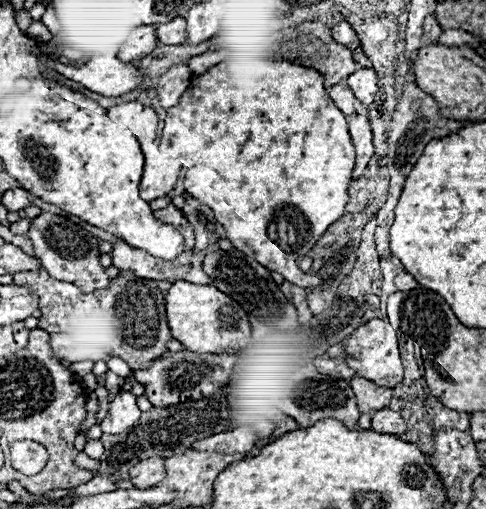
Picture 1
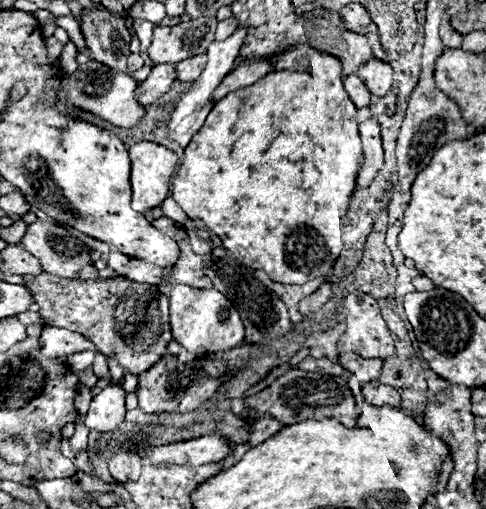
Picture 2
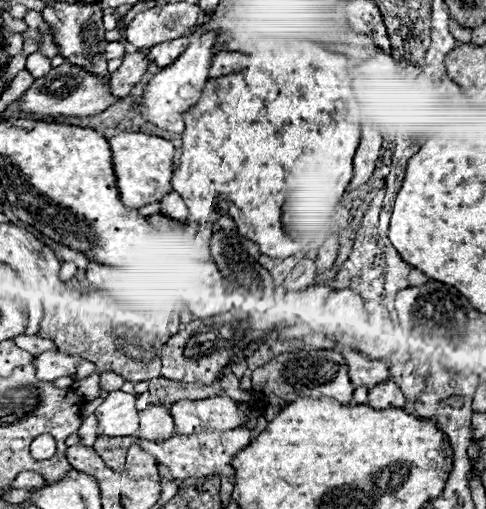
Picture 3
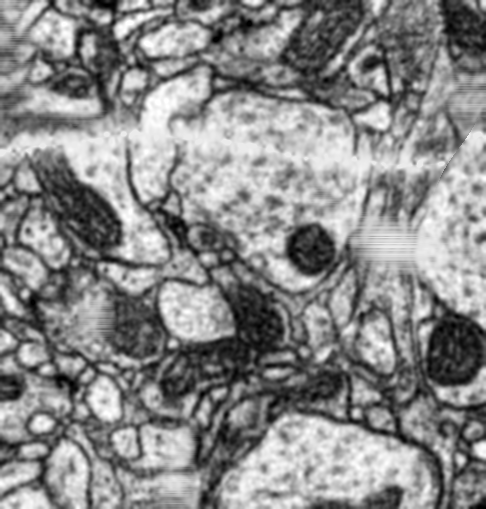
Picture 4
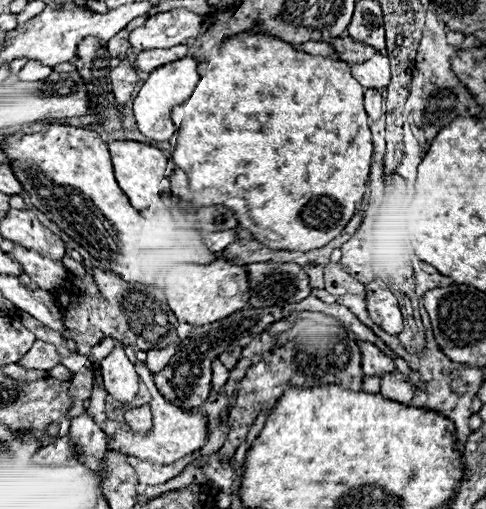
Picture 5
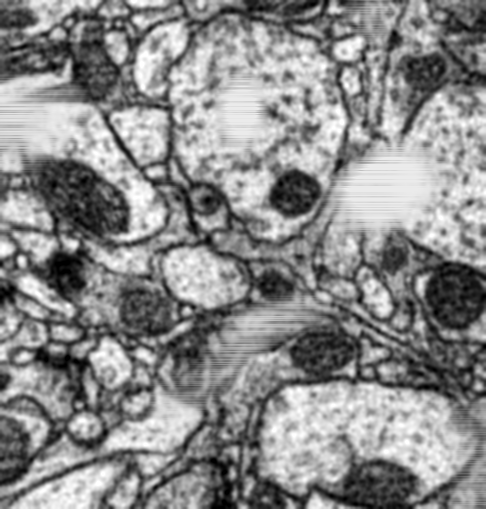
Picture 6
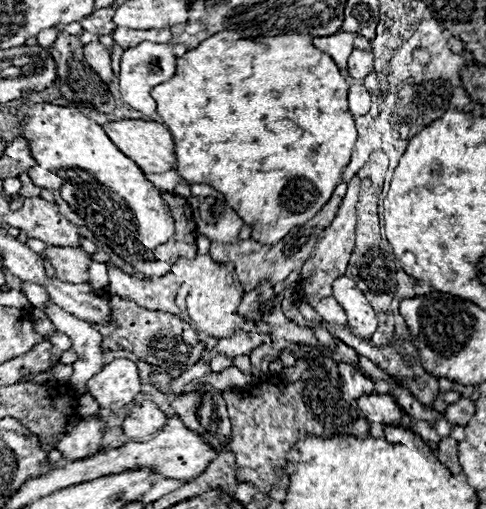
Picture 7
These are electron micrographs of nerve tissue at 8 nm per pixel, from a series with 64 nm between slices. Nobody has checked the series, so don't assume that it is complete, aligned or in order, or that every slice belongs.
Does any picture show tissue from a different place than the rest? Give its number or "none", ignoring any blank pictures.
none

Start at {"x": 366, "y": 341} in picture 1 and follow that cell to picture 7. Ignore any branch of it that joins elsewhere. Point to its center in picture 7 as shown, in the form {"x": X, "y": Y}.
{"x": 361, "y": 316}

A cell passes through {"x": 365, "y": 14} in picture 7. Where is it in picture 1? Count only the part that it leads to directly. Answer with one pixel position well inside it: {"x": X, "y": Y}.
{"x": 345, "y": 35}

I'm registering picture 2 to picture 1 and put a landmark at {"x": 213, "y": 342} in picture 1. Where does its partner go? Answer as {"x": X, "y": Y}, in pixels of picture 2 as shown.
{"x": 206, "y": 343}

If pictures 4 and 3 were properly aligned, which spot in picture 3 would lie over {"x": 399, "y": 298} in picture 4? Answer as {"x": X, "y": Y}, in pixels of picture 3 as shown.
{"x": 373, "y": 272}

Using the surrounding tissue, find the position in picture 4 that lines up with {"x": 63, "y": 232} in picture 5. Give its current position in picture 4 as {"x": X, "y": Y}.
{"x": 74, "y": 235}

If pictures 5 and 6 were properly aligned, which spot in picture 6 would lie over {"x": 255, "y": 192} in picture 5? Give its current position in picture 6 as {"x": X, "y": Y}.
{"x": 230, "y": 173}

